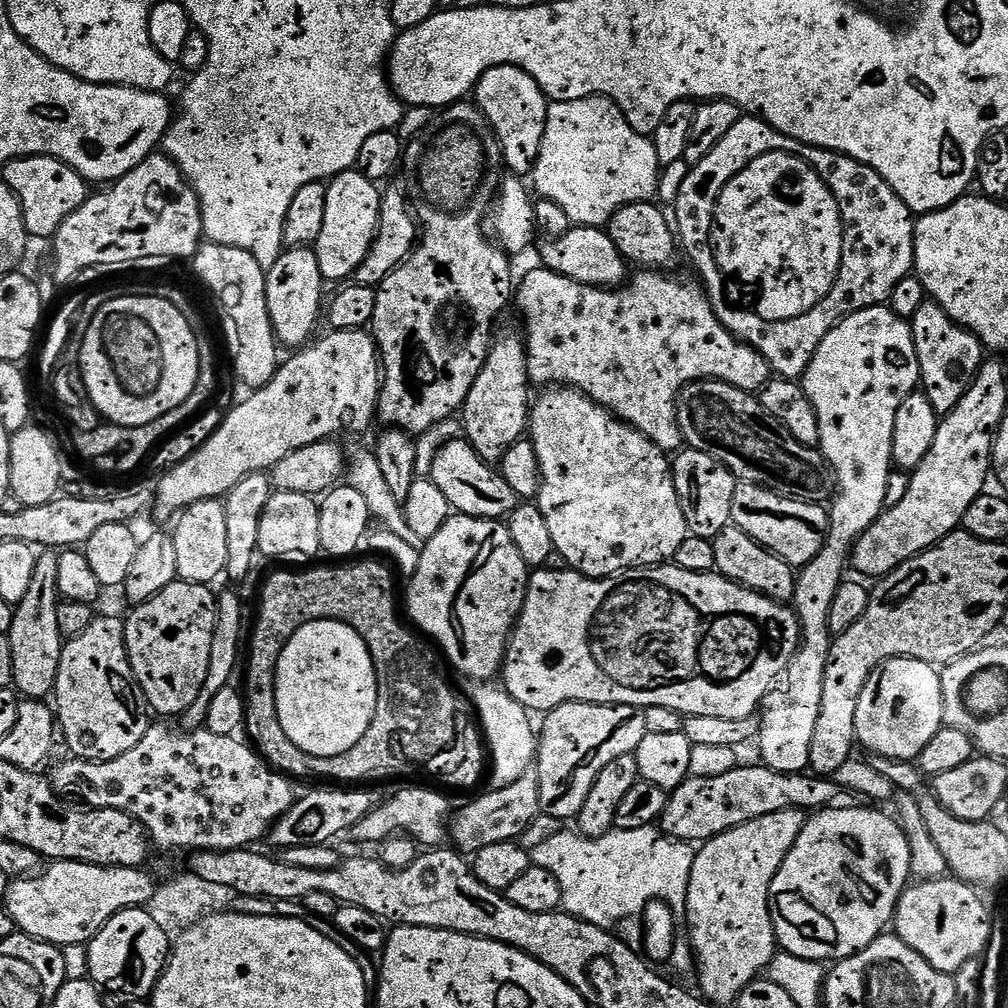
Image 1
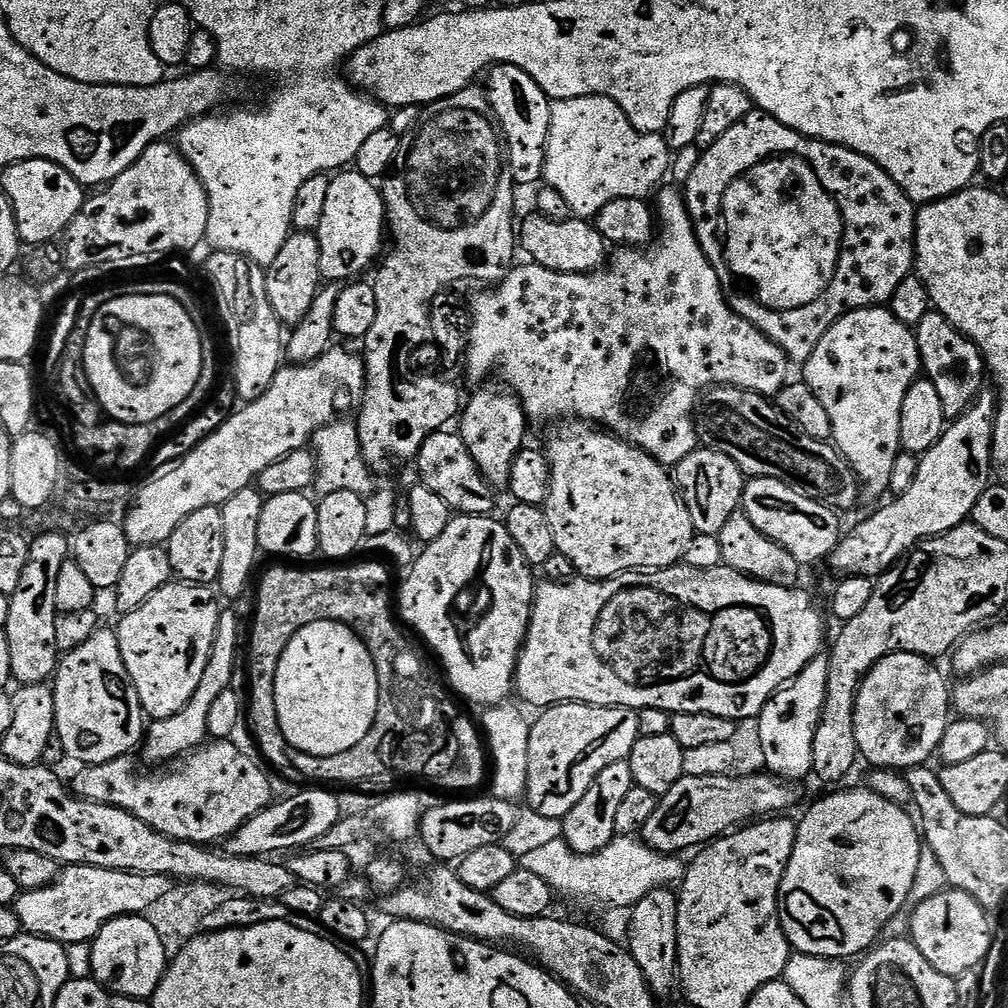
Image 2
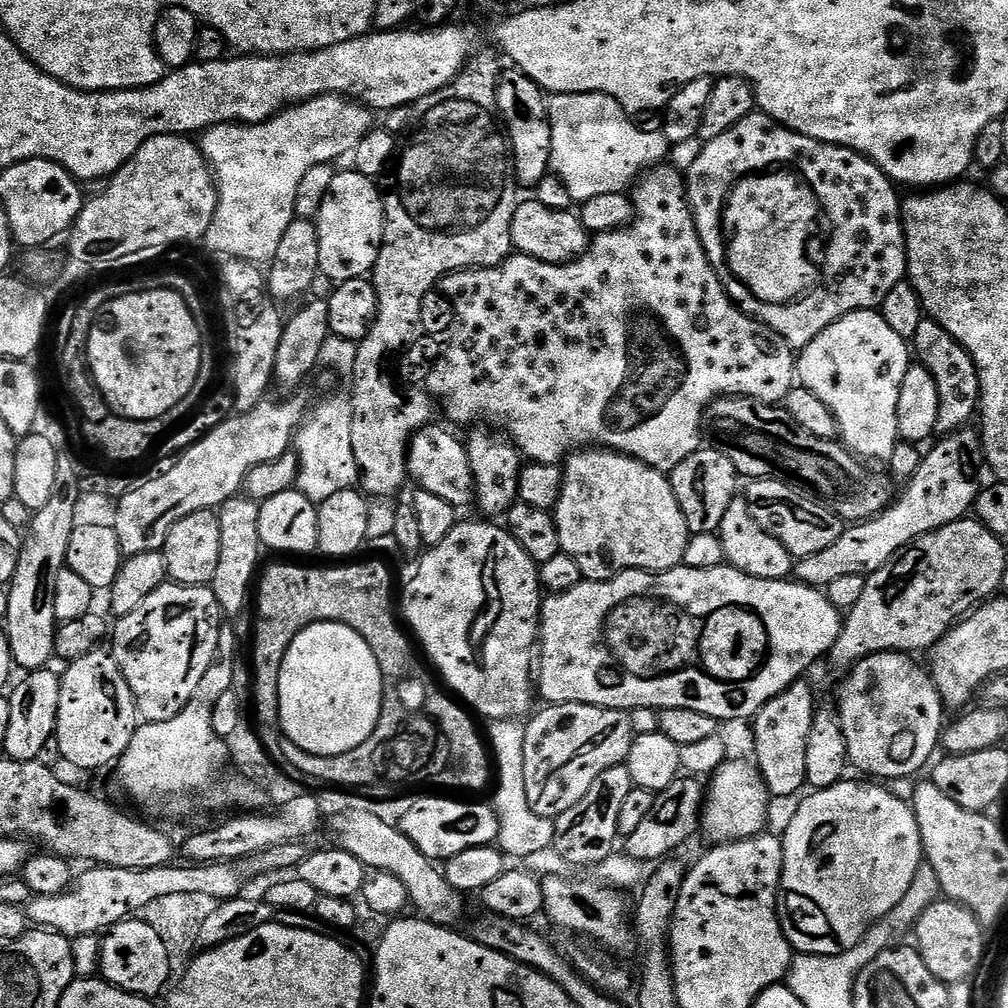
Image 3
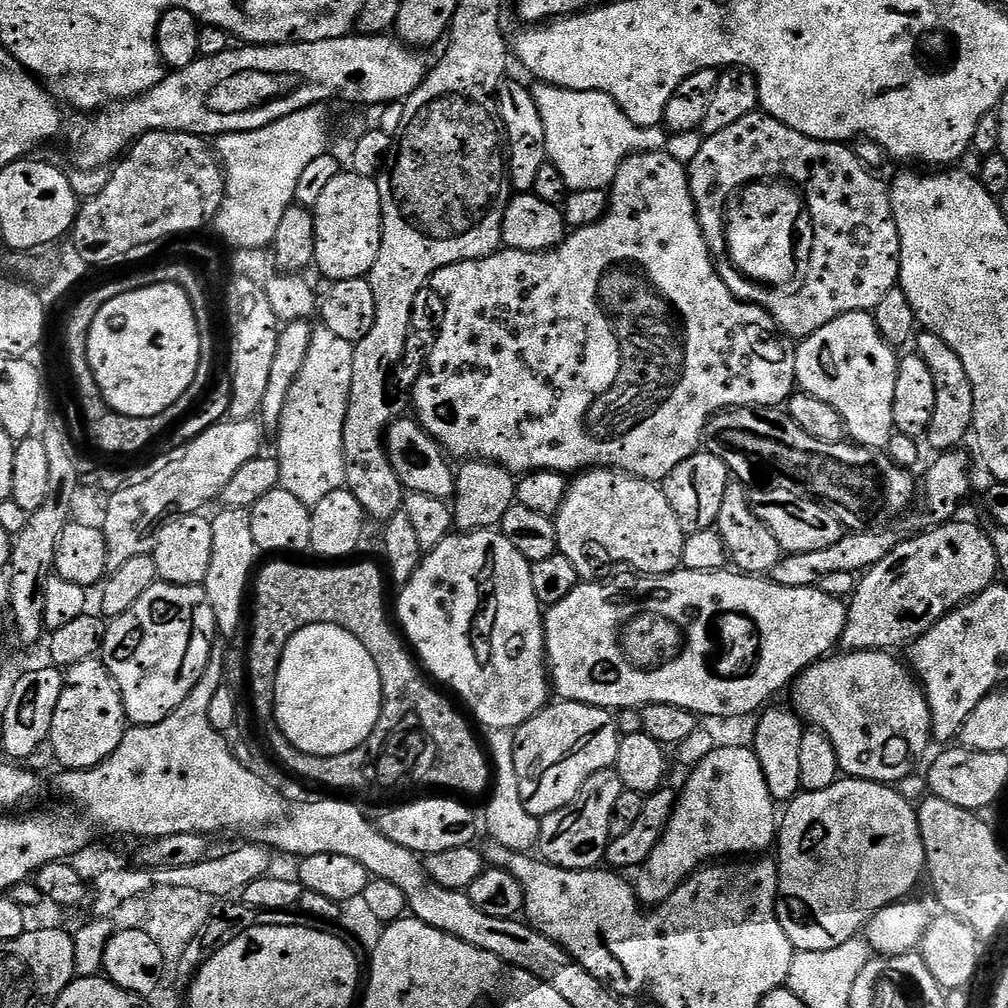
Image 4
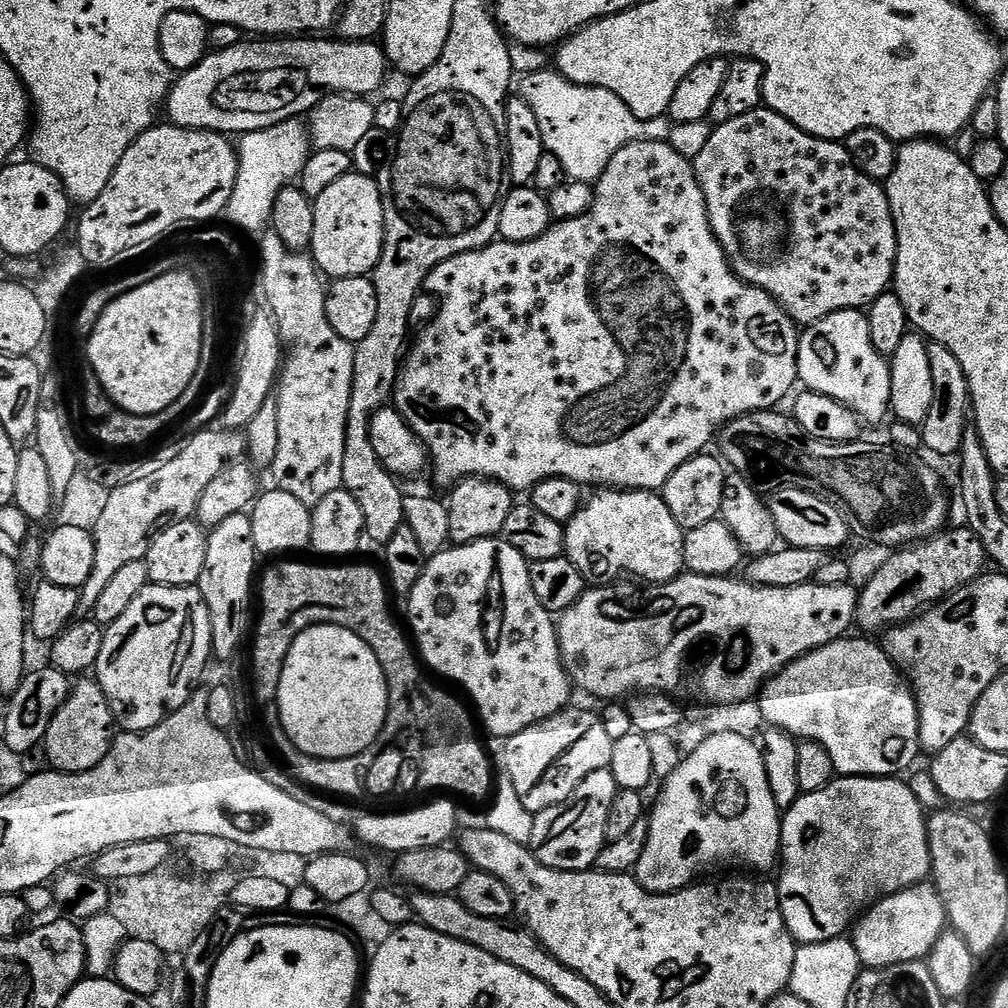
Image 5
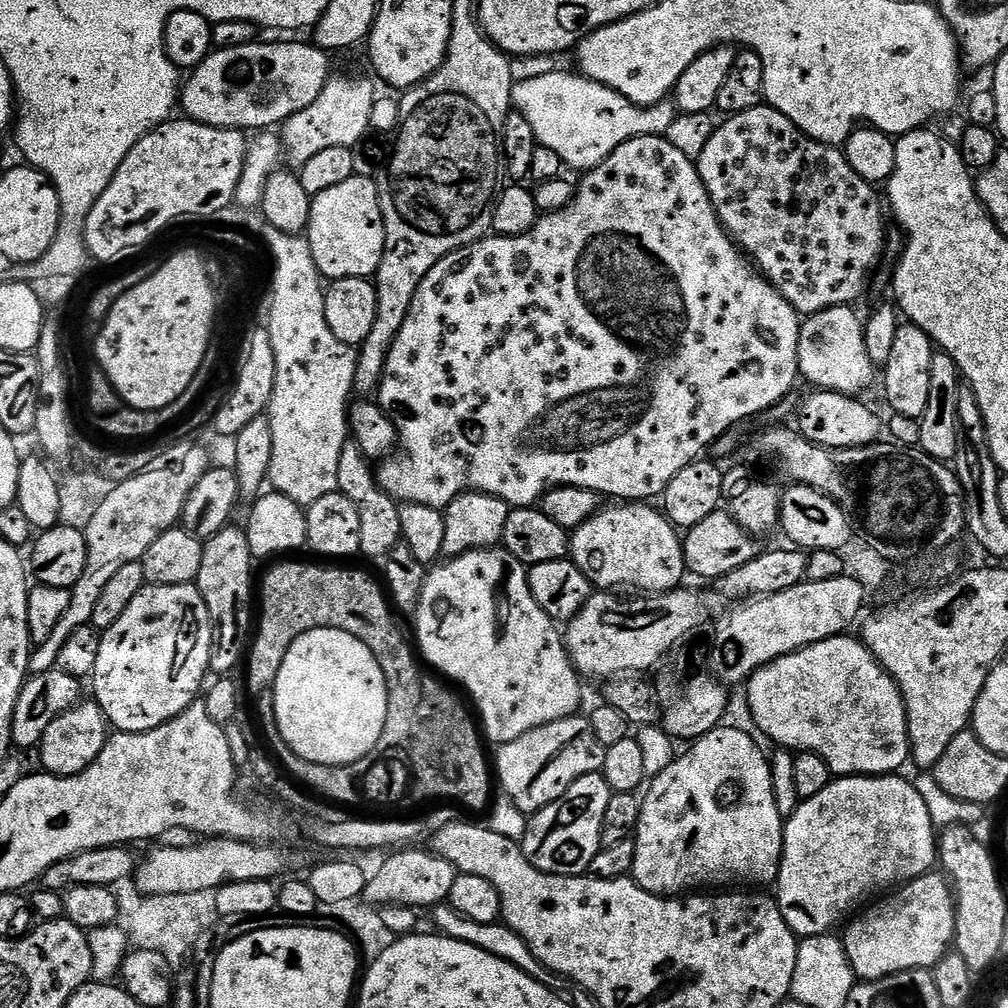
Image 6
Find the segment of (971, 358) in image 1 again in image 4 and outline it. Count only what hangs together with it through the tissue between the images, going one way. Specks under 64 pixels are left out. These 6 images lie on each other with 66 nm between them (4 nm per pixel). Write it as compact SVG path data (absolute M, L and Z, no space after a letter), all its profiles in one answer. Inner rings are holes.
M921 331L915 337L915 355L930 366L930 375L934 377L934 415L926 433L926 441L933 448L933 453L950 452L961 447L964 439L969 439L974 422L974 386L970 386L970 377L962 366L962 358L938 338L938 334Z

